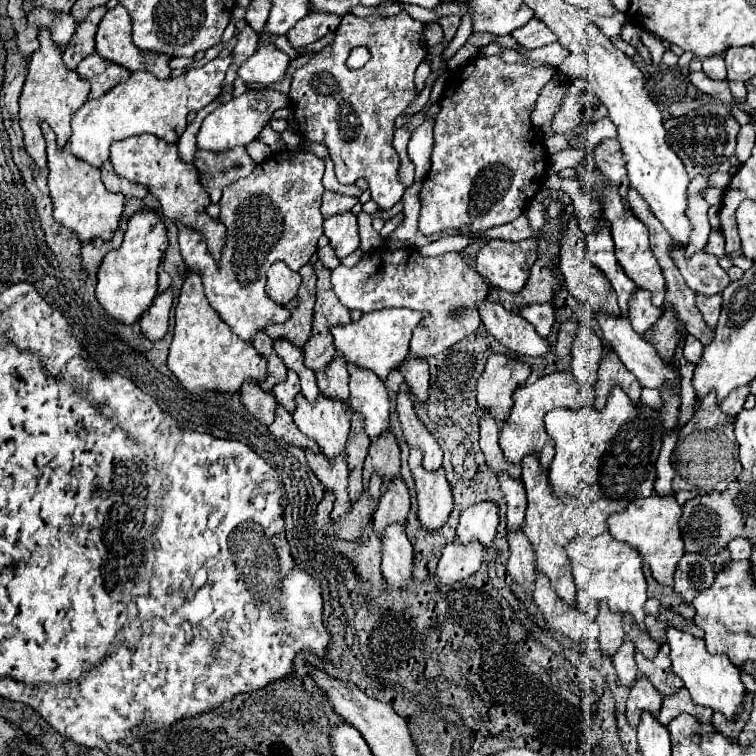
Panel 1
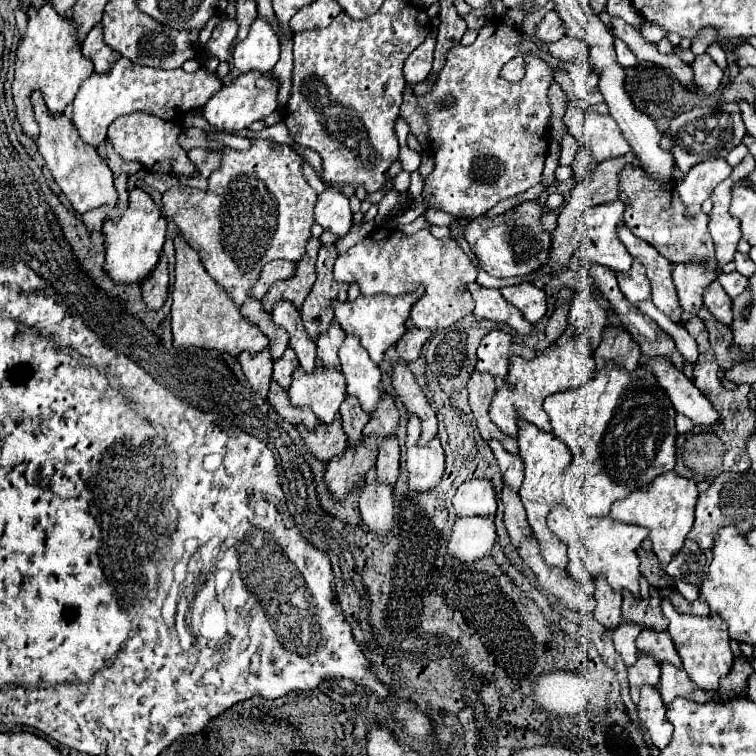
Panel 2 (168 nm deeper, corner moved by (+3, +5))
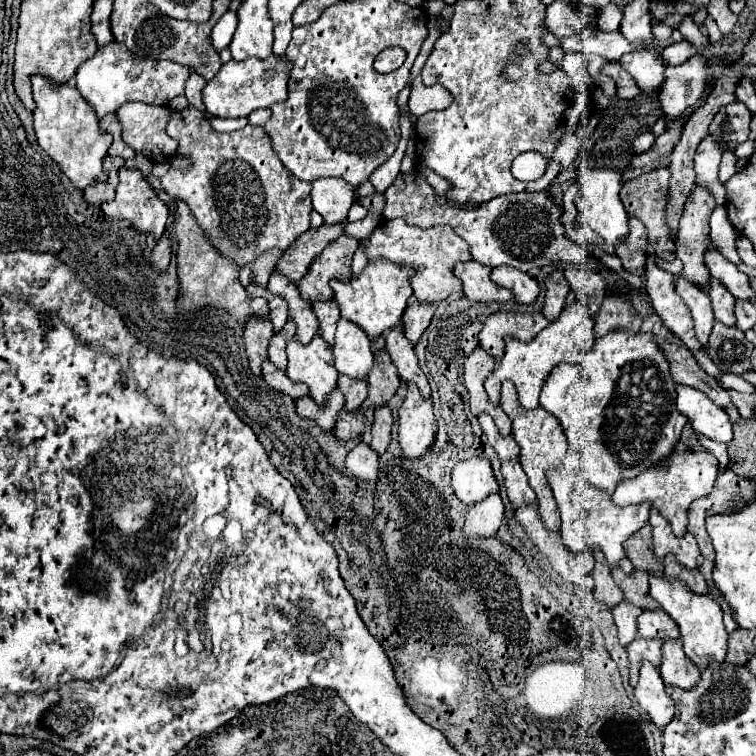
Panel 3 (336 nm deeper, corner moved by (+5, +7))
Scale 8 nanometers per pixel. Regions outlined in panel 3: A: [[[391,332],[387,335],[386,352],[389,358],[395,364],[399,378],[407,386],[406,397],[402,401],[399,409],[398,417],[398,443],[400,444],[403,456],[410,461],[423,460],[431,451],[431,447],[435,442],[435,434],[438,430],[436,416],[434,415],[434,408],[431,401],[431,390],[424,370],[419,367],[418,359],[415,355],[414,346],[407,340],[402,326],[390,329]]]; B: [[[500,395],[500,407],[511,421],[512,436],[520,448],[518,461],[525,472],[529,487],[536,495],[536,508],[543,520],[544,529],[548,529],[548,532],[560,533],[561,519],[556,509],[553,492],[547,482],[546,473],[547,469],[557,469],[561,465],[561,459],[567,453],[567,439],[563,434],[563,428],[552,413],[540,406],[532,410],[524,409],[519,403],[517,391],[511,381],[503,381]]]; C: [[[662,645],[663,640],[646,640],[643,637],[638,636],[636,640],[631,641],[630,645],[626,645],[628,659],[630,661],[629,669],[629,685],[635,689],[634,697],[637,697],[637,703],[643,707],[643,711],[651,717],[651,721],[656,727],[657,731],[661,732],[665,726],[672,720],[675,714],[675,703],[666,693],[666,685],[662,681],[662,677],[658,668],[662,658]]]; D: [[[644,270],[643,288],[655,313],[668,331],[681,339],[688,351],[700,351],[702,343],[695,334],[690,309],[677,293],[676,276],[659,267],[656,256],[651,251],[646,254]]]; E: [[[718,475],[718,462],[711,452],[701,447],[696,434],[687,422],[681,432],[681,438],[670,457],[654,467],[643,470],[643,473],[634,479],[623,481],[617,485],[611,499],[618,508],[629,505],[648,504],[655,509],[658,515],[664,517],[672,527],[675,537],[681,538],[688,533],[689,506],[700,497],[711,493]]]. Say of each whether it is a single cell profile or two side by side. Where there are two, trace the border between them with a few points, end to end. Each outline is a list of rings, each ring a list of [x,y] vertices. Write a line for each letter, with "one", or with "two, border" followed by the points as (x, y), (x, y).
A: two, border (407, 385), (411, 382), (424, 399), (429, 399)
B: one
C: two, border (657, 668), (649, 661), (645, 661), (640, 666), (635, 687)
D: one
E: one

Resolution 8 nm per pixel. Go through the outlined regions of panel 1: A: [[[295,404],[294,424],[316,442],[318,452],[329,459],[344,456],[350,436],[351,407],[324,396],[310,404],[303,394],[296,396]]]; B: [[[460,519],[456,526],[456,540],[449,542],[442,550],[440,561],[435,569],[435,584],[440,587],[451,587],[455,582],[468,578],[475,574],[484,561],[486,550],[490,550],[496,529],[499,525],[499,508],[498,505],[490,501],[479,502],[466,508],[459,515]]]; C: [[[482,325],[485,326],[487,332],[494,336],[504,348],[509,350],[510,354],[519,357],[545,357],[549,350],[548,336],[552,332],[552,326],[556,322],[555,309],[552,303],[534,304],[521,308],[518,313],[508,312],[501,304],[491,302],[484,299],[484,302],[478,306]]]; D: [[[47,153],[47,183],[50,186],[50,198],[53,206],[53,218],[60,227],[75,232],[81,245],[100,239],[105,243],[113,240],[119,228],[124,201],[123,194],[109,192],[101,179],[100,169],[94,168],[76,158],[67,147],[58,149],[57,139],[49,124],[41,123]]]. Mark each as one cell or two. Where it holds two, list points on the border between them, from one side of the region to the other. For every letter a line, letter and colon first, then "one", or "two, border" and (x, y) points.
A: one
B: two, border (456, 540), (462, 543), (475, 540), (486, 549)
C: two, border (517, 313), (541, 337), (547, 338)
D: one

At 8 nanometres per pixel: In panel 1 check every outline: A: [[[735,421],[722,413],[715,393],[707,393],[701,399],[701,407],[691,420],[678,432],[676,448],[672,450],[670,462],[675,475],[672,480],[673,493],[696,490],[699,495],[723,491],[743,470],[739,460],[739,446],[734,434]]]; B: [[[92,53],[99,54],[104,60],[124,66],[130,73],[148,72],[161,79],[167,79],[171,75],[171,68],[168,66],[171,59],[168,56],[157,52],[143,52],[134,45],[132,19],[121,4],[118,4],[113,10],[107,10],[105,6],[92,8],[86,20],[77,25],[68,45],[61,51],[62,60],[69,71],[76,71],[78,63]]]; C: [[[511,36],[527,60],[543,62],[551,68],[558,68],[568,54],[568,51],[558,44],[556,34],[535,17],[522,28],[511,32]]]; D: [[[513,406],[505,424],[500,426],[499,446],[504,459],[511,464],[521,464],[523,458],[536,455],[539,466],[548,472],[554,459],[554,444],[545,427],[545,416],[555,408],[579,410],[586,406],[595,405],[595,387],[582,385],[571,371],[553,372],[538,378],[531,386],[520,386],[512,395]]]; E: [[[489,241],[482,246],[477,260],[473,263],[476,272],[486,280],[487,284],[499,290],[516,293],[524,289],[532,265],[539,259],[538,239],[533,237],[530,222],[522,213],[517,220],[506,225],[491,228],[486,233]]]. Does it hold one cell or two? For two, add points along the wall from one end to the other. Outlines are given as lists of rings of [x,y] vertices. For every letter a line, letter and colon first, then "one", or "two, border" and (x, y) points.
A: one
B: two, border (107, 10), (95, 31), (95, 52)
C: two, border (556, 41), (534, 49), (521, 51)
D: one
E: two, border (533, 237), (526, 237), (517, 241), (490, 238)

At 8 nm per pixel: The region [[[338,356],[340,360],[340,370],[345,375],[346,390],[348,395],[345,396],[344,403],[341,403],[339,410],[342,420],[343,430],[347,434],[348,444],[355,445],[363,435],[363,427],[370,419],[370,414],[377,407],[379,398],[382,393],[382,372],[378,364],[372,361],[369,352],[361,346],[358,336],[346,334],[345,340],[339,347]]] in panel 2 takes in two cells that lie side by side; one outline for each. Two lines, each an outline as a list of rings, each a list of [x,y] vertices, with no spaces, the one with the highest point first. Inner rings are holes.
[[[346,334],[345,340],[342,341],[342,345],[339,347],[338,356],[340,370],[342,375],[345,375],[348,395],[353,395],[354,398],[359,399],[361,408],[367,414],[372,414],[382,393],[380,367],[370,359],[369,352],[361,346],[360,339],[355,335]]]
[[[346,395],[344,403],[341,403],[339,410],[342,420],[343,430],[347,434],[348,444],[355,445],[363,435],[363,427],[370,419],[370,414],[367,414],[362,408],[359,399],[353,395]]]

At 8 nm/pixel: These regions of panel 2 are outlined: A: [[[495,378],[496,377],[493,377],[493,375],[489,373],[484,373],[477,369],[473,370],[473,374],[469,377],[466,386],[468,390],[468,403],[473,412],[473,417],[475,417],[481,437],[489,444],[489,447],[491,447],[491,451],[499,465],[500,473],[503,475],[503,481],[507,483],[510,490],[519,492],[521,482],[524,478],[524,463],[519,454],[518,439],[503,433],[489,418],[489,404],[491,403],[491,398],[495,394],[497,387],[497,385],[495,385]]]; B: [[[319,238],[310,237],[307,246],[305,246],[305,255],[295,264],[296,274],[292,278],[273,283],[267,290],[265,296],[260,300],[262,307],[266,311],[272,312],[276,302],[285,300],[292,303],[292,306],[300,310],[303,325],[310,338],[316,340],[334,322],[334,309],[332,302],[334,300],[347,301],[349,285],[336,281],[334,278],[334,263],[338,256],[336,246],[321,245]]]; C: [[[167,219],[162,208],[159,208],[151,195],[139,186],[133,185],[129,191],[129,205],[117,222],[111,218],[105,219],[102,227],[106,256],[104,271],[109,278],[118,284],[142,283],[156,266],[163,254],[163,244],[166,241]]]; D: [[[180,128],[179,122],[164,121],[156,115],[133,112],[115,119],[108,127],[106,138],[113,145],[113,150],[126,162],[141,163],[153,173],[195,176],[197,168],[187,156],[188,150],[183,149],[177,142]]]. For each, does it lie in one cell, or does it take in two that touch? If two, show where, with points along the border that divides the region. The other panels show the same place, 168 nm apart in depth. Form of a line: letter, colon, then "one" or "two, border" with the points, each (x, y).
A: two, border (485, 441), (493, 437), (511, 454), (518, 454)
B: two, border (321, 245), (317, 251), (315, 262), (315, 279), (300, 304), (300, 309)
C: one
D: one

